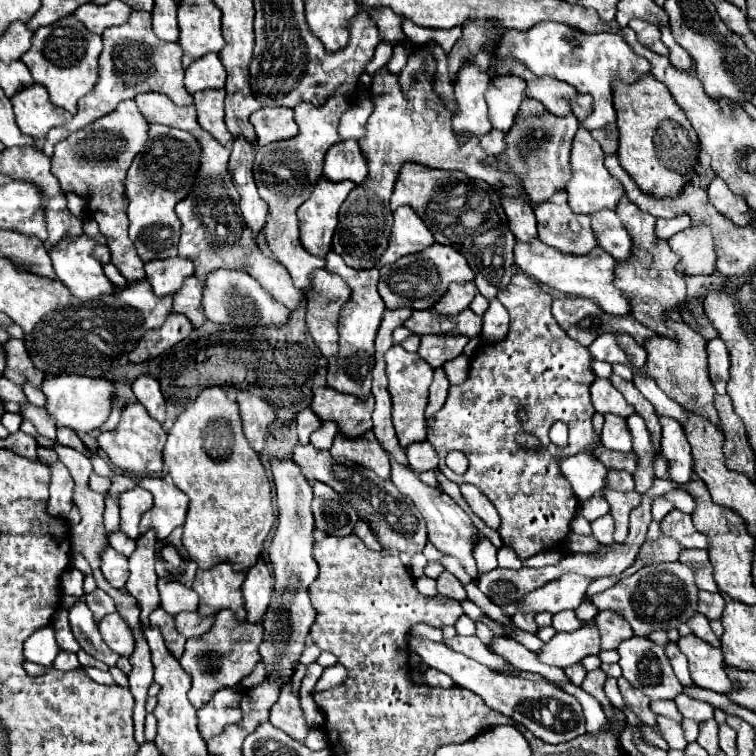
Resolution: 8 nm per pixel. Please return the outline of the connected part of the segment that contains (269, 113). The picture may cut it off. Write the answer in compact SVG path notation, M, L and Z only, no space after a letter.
M261 108L251 116L251 124L255 126L259 146L293 138L297 134L291 108Z

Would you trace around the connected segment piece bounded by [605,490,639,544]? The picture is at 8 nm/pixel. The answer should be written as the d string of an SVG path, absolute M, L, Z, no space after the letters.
M609 490L607 494L607 500L609 500L609 506L611 506L611 516L615 520L615 532L613 532L613 540L617 544L625 542L627 538L627 532L629 532L629 526L627 526L627 520L629 520L629 512L639 504L639 494L637 492L613 492Z

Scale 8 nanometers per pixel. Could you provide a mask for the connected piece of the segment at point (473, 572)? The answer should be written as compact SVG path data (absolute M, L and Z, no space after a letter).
M391 460L391 480L393 484L399 488L399 492L403 496L409 496L415 506L419 508L421 516L425 518L427 522L427 532L429 532L429 542L443 554L449 554L453 558L457 558L465 572L471 576L471 580L477 580L479 578L479 572L477 572L477 562L473 558L473 546L475 546L475 540L481 538L479 530L473 526L471 518L445 494L441 492L439 488L431 488L427 484L423 484L419 480L419 472L413 472L411 468L407 466L401 466L401 464L393 464Z

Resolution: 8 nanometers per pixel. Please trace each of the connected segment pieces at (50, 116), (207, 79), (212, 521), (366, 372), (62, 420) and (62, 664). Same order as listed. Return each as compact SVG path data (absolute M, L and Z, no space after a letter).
M31 84L29 88L17 92L9 98L13 104L17 126L23 134L35 138L35 146L41 150L45 136L51 128L63 126L71 120L71 114L63 108L51 104L47 88L41 84Z
M211 52L187 68L185 86L187 86L189 94L195 94L195 92L207 90L207 88L223 88L225 78L227 78L227 74L225 74L225 68L223 68L219 56L215 52Z
M219 386L205 388L169 430L163 462L175 486L189 496L189 512L183 524L183 546L201 570L219 562L231 562L235 572L249 570L261 556L275 516L267 472L241 430L235 402L227 400Z
M333 250L325 256L325 268L329 272L337 272L353 290L351 298L343 304L341 316L339 316L339 354L337 358L331 358L329 362L329 374L327 382L331 388L343 394L353 394L357 398L369 398L371 396L371 370L373 370L373 342L377 328L381 324L381 316L385 312L385 304L377 292L377 282L379 282L379 268L369 268L369 270L355 270L345 266L339 254Z
M61 374L43 382L43 394L47 396L45 408L57 420L57 426L67 426L75 432L91 432L107 422L111 414L111 402L115 398L115 386L105 378Z
M60 651L54 660L52 667L54 669L66 672L79 668L80 663L75 653Z

